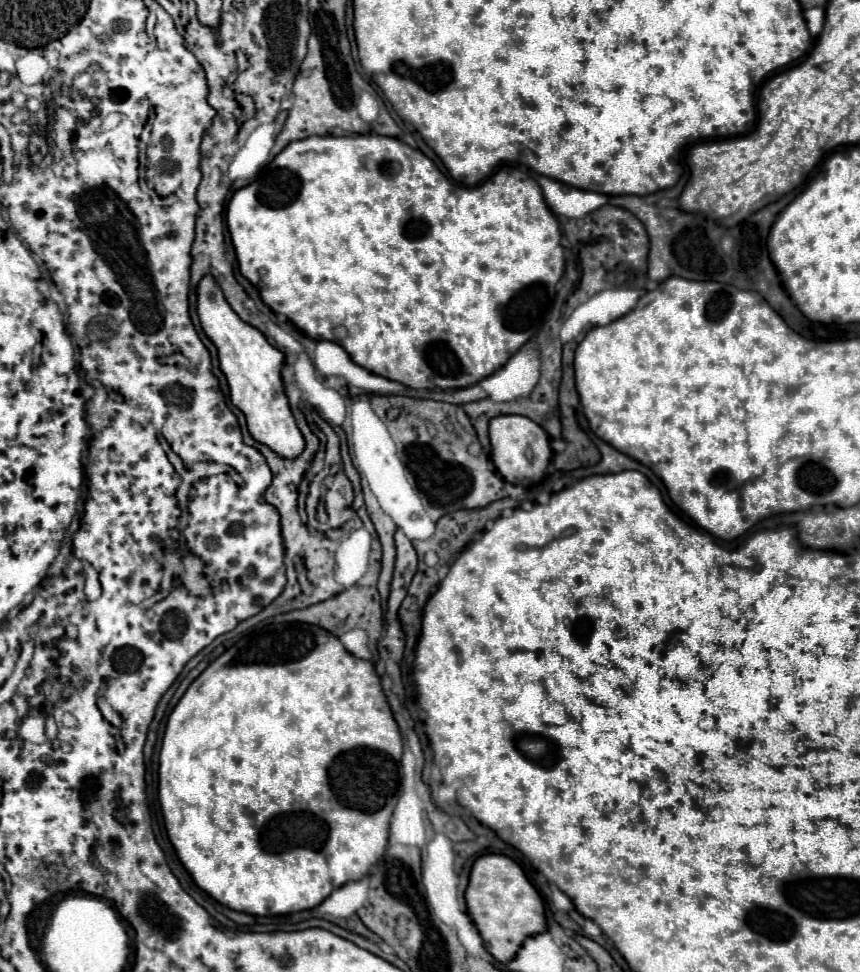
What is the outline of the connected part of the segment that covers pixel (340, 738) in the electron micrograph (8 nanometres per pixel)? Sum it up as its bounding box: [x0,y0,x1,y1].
[158,622,400,916]

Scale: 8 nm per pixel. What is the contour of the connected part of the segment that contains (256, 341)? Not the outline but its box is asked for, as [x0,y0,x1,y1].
[198,276,306,460]

